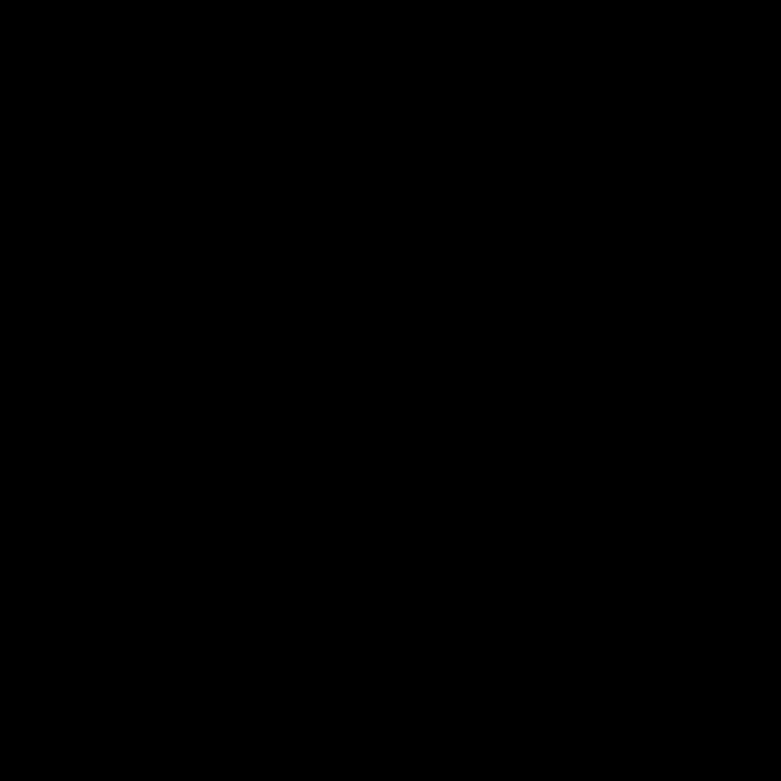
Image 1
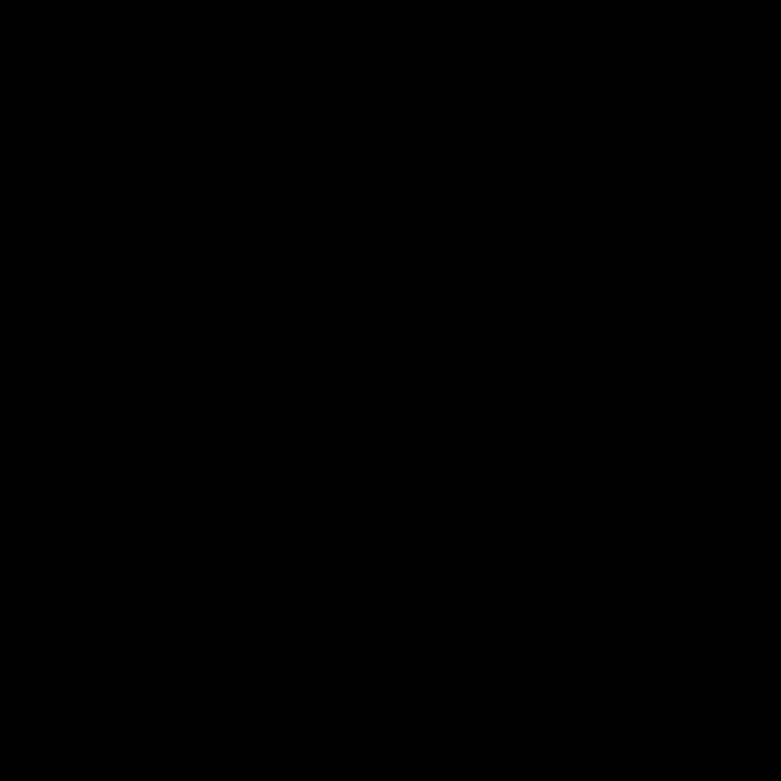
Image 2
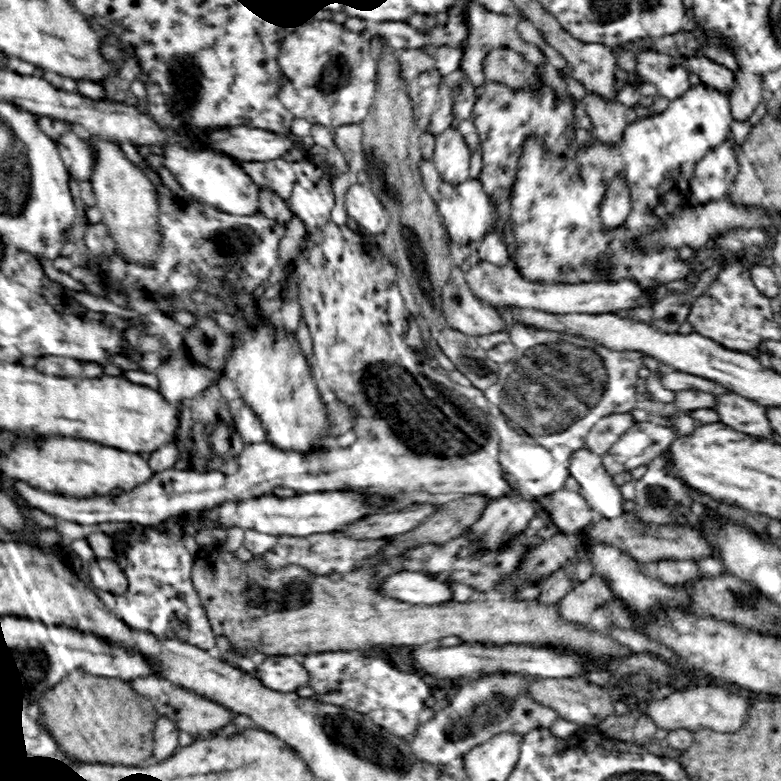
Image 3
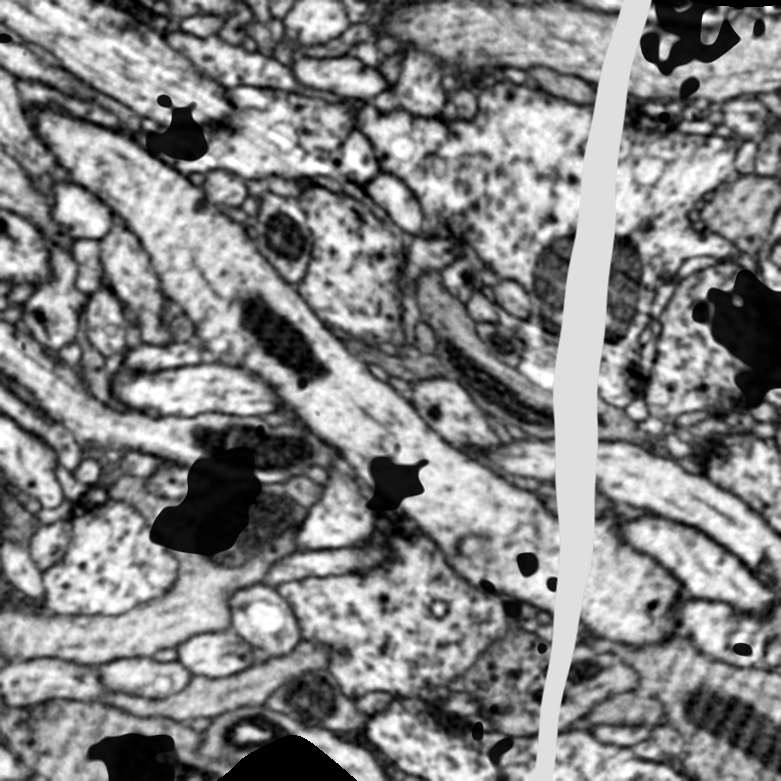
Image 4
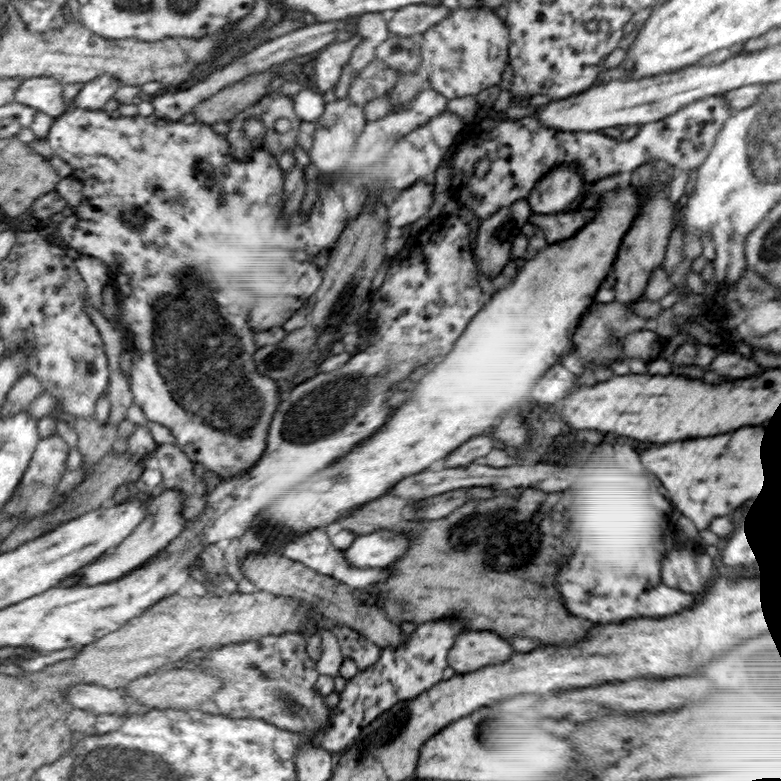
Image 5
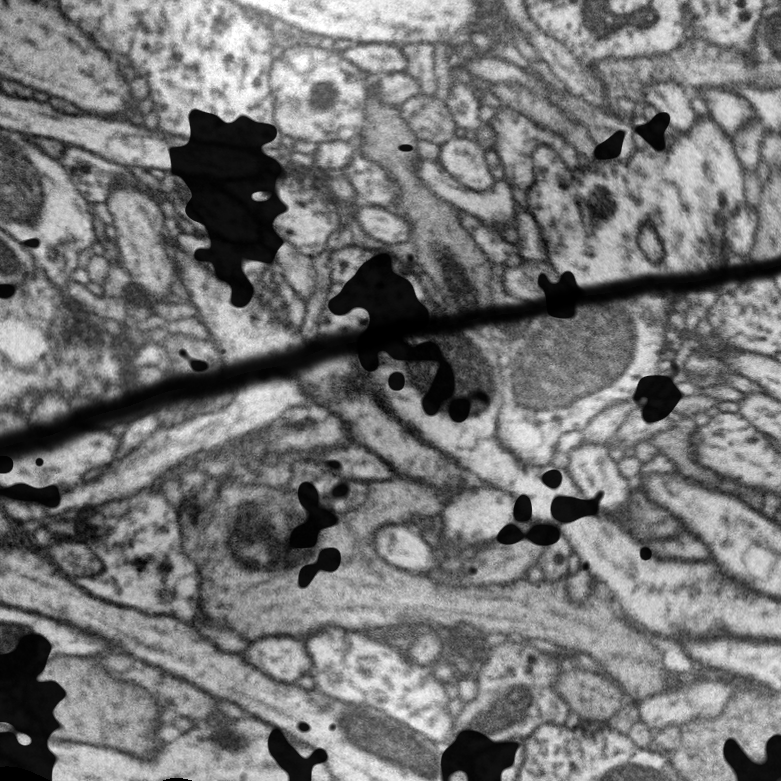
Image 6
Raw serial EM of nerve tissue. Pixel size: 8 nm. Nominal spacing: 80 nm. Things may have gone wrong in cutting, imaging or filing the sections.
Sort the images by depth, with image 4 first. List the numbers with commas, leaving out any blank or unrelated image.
4, 5, 6, 3

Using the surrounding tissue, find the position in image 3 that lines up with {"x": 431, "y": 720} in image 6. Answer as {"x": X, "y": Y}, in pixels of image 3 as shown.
{"x": 410, "y": 721}

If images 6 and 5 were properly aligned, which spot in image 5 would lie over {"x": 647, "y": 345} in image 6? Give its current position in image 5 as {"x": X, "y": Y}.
{"x": 140, "y": 343}

